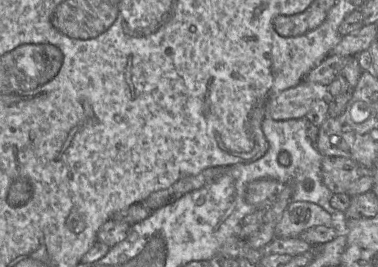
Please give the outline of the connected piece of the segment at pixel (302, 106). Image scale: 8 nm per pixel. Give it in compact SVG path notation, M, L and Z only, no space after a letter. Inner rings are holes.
M302 80L298 85L275 94L266 106L265 117L277 121L305 118L312 104L320 98L328 98L327 87Z

